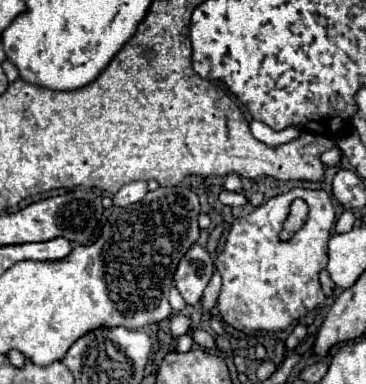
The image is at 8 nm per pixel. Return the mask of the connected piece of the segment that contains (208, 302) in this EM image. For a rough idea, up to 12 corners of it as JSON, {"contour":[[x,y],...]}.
{"contour":[[215,271],[203,293],[203,313],[215,307],[221,277]]}

